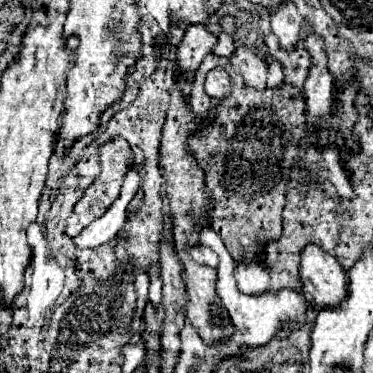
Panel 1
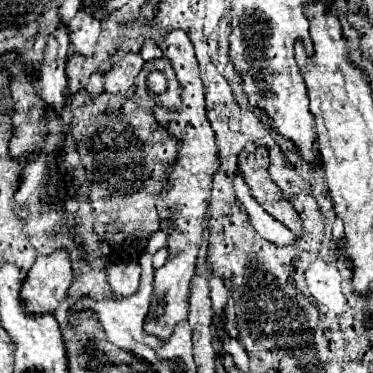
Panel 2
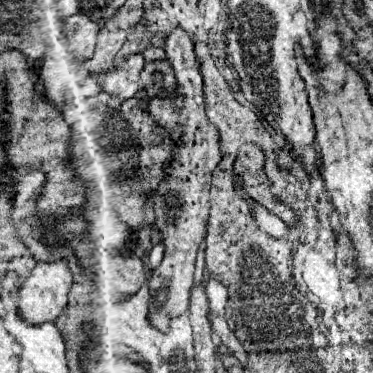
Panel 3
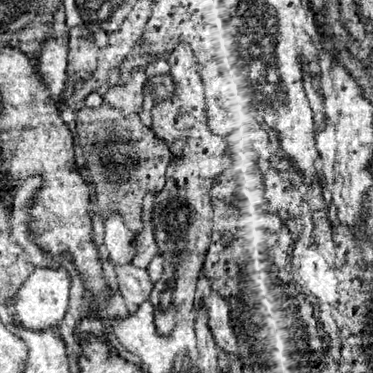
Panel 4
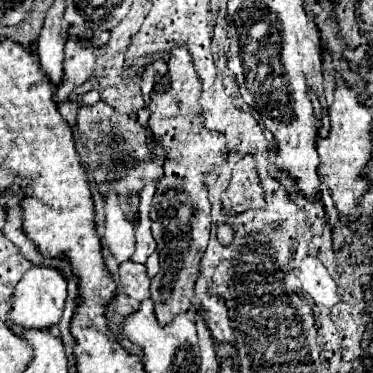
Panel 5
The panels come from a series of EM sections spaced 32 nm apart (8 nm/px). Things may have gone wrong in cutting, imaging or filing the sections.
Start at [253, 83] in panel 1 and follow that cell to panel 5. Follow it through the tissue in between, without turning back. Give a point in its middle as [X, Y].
[127, 100]

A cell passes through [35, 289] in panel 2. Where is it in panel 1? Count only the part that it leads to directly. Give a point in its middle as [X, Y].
[321, 278]

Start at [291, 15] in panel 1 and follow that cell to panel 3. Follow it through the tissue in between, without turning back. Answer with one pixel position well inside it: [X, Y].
[82, 30]

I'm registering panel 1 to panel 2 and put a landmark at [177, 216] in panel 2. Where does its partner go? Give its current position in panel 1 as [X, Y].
[195, 216]

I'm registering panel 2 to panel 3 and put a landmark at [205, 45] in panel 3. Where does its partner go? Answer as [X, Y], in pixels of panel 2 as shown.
[206, 49]

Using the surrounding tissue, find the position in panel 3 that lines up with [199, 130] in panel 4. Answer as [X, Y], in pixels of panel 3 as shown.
[197, 121]

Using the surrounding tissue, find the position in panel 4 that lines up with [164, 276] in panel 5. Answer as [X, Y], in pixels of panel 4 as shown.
[165, 281]

